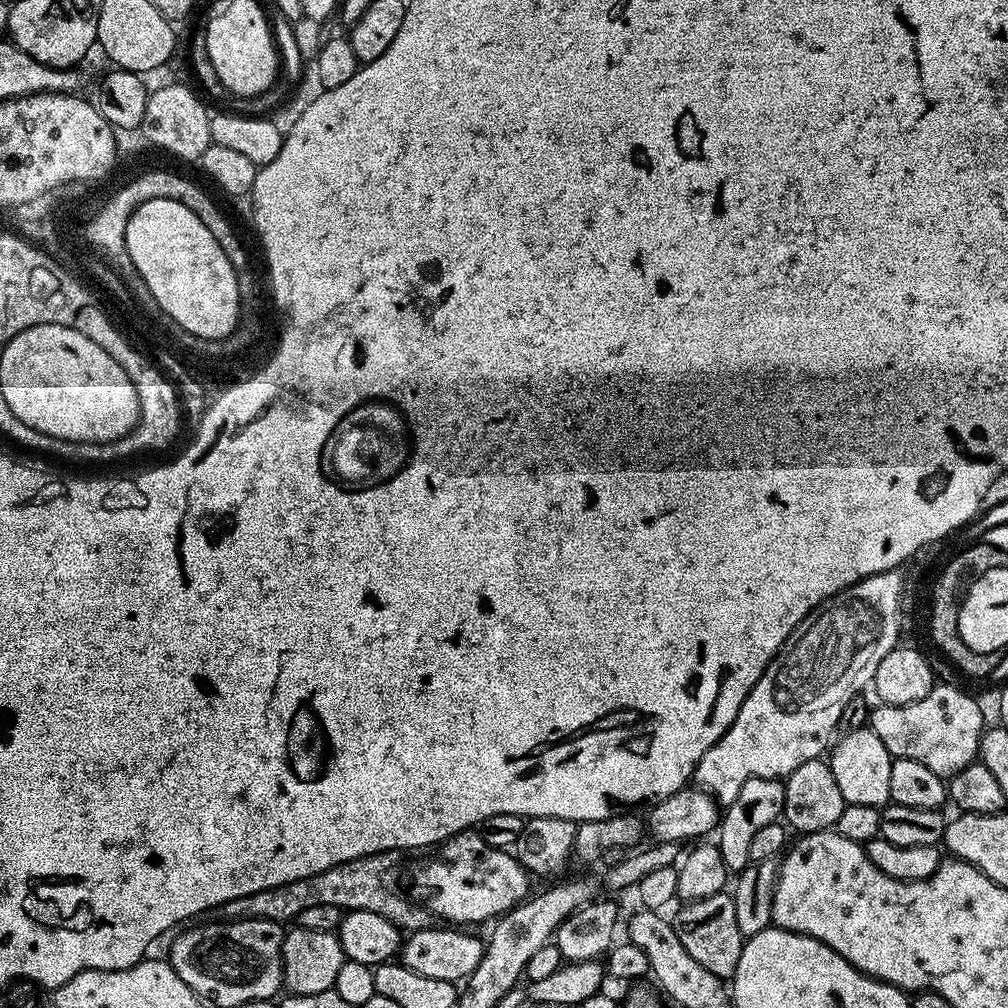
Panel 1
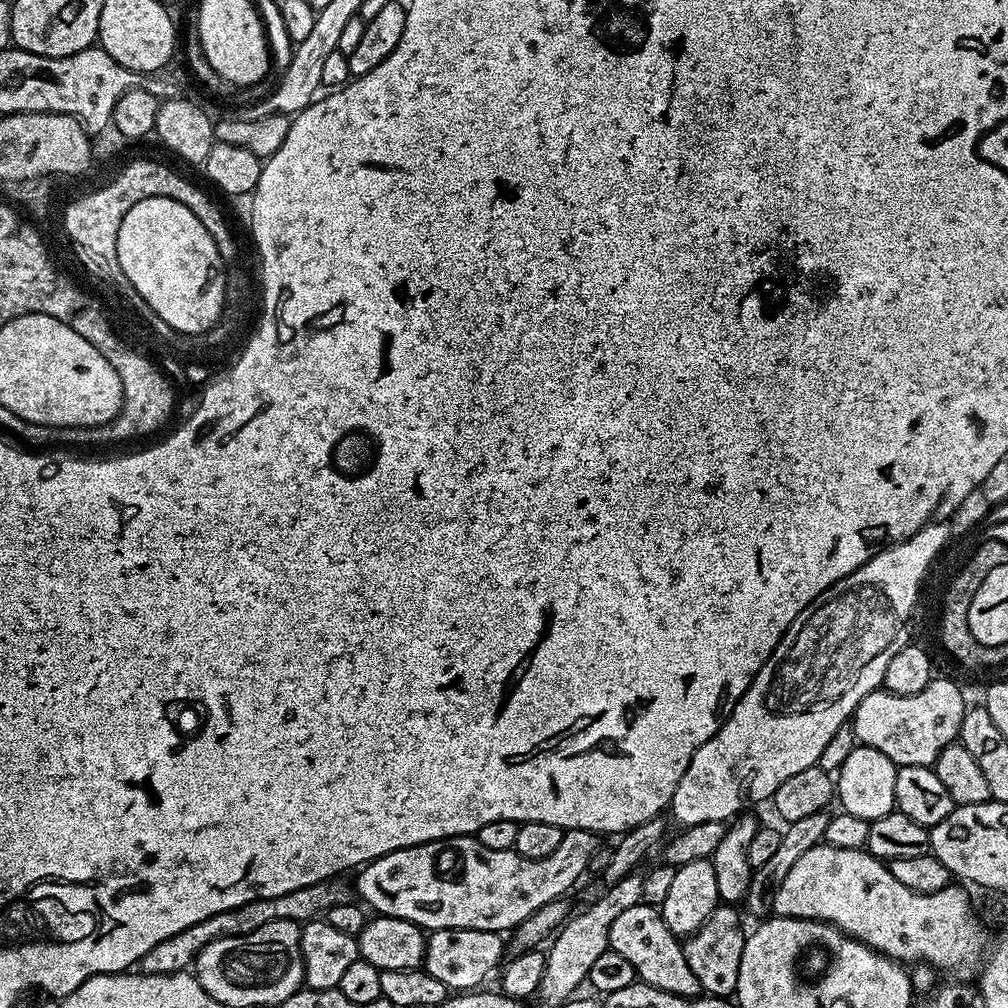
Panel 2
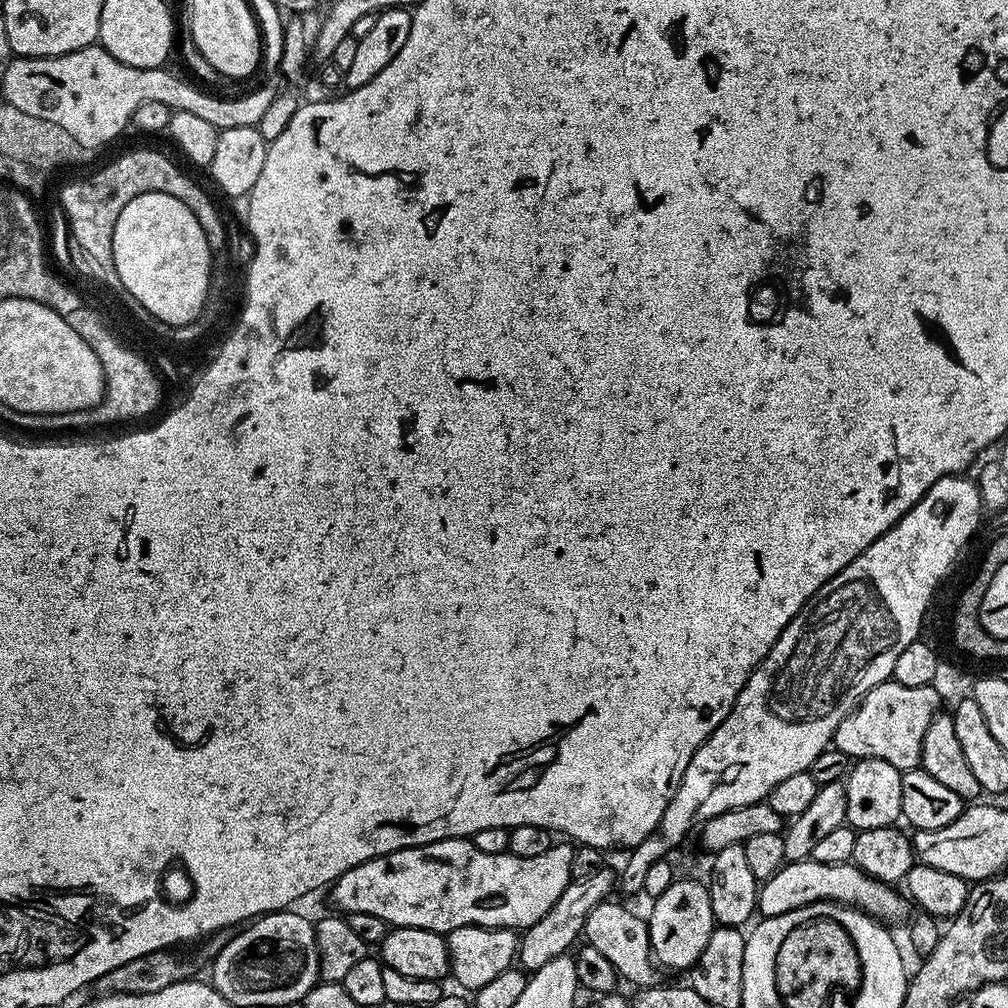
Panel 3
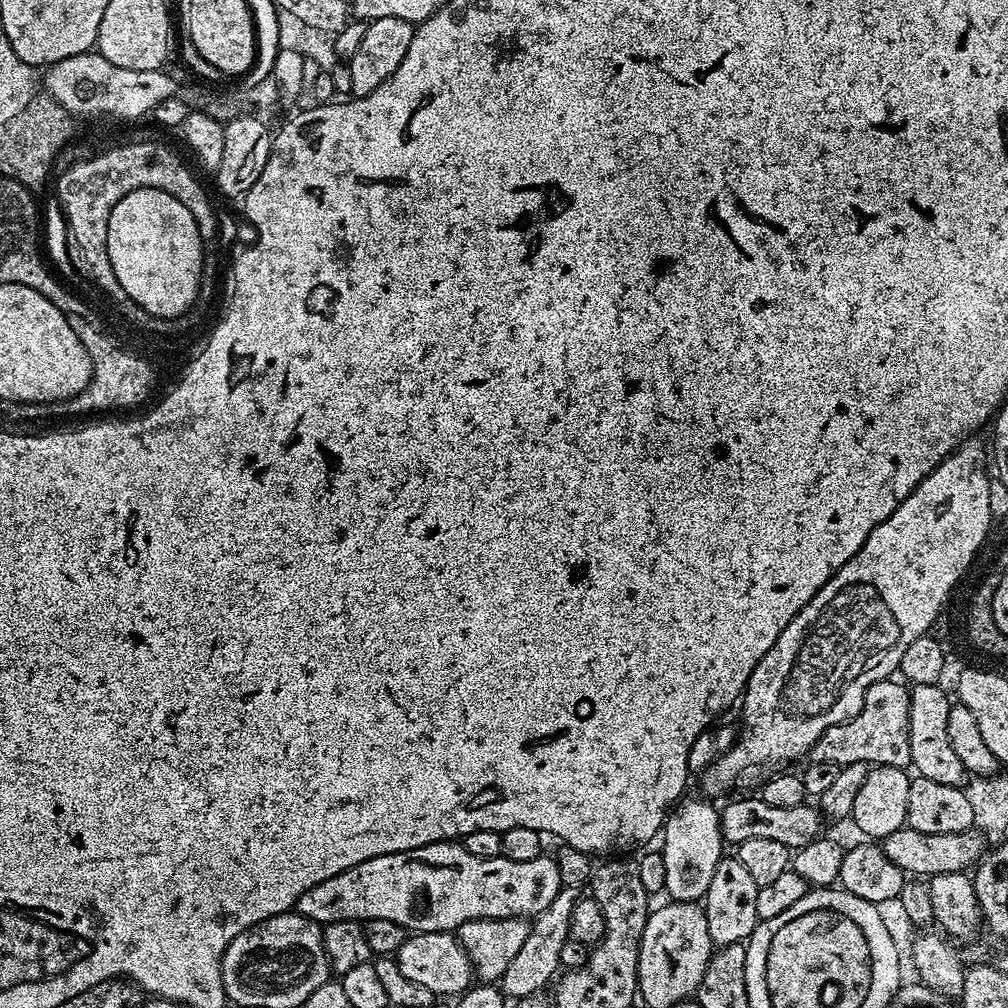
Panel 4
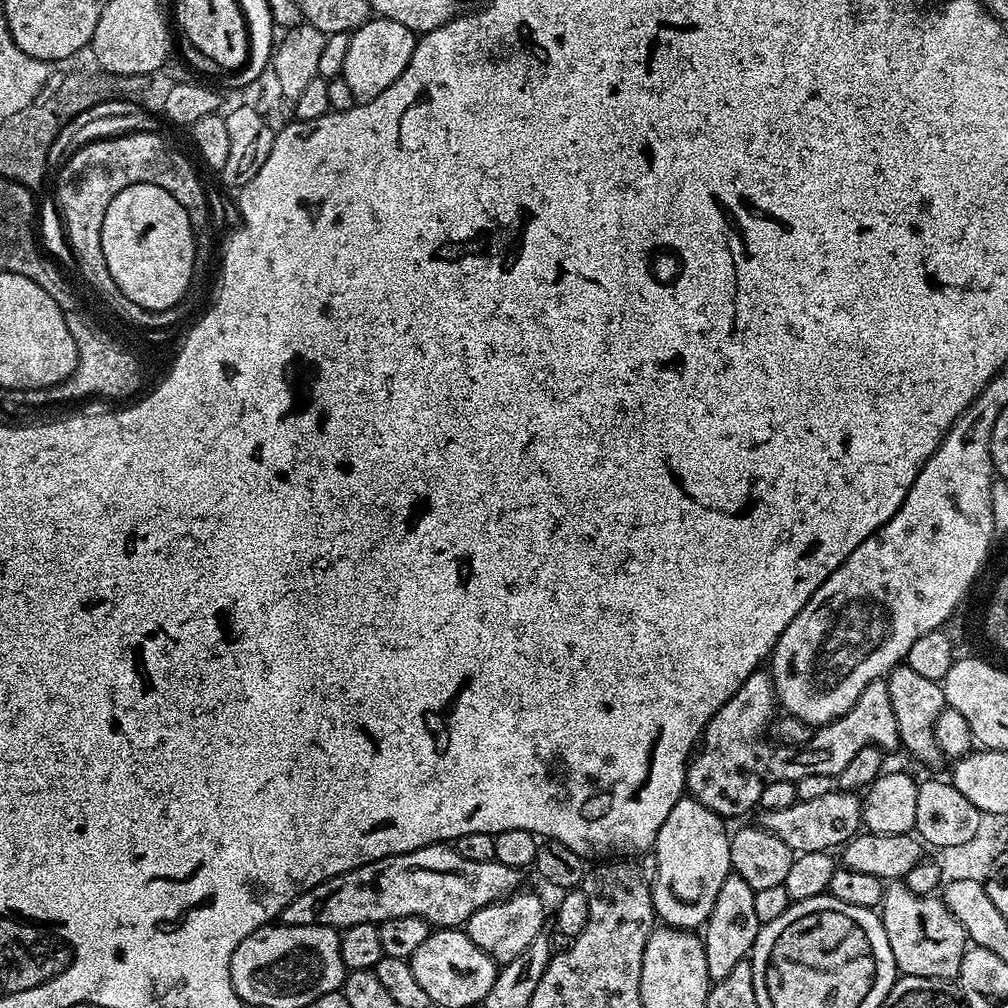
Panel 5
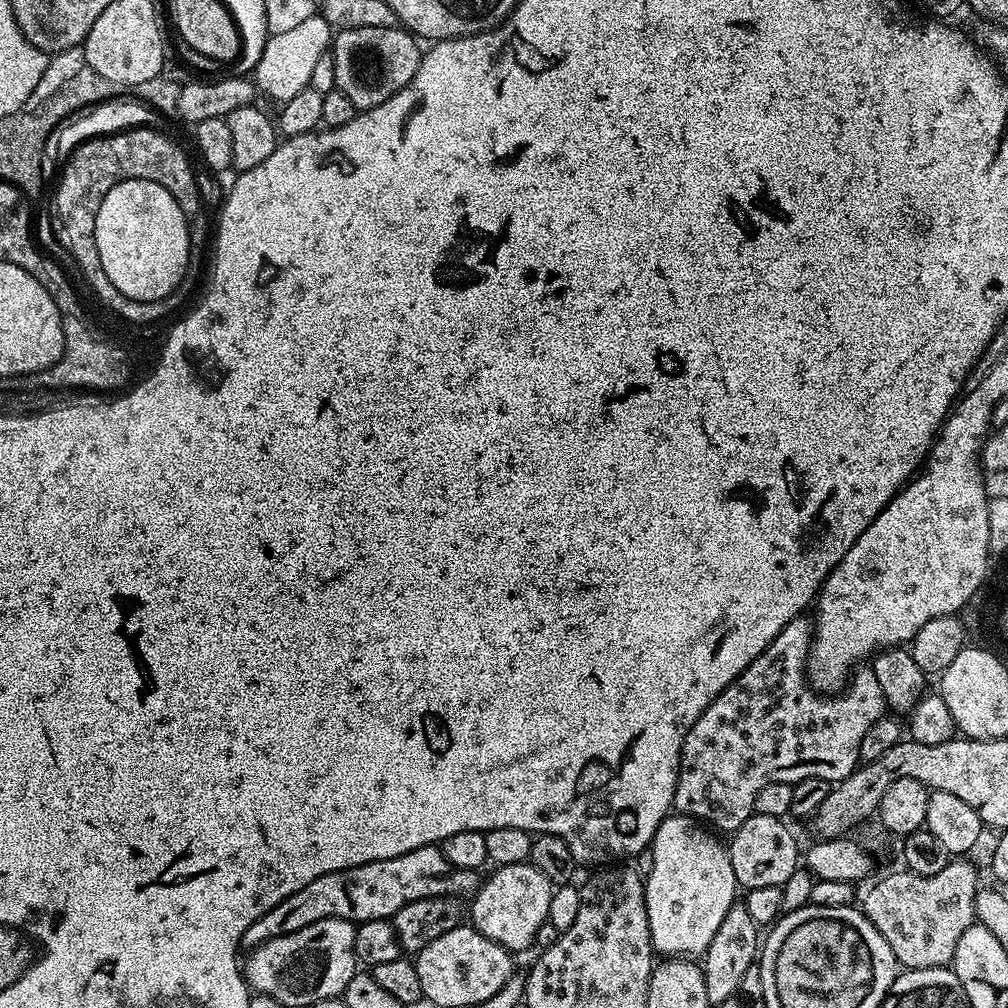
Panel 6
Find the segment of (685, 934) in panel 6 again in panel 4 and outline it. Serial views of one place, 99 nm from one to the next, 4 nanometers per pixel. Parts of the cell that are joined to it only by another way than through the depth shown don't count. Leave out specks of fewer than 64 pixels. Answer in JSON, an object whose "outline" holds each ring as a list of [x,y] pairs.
{"outline":[[[684,798],[669,811],[662,829],[662,851],[666,862],[664,892],[672,900],[703,901],[710,890],[710,878],[718,870],[718,862],[725,855],[726,845],[720,829],[720,814],[711,799],[688,800]]]}

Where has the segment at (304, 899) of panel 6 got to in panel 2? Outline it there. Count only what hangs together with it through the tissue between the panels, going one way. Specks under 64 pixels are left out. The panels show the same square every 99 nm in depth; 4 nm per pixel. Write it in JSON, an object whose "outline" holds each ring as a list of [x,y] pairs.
{"outline":[[[569,828],[565,831],[562,842],[558,842],[558,850],[554,850],[554,854],[531,860],[519,856],[514,850],[486,850],[486,846],[482,846],[475,835],[450,836],[446,840],[432,840],[428,844],[399,848],[363,865],[359,869],[360,877],[356,880],[356,888],[354,884],[354,892],[361,896],[359,899],[369,909],[373,908],[373,913],[402,918],[425,930],[469,928],[508,934],[542,906],[569,895],[567,892],[579,882],[580,875],[588,872],[591,855],[598,847],[596,840],[598,836],[595,832]]]}

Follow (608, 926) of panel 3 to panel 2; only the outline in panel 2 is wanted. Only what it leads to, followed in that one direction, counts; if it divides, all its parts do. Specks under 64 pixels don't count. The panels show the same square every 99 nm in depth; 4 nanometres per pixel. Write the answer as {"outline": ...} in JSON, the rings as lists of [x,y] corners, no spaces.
{"outline":[[[641,902],[630,906],[630,910],[625,910],[619,918],[614,918],[608,946],[634,966],[637,977],[643,983],[679,996],[691,998],[701,995],[698,978],[694,978],[694,970],[690,970],[690,962],[686,962],[684,945],[666,926],[659,907]]]}

